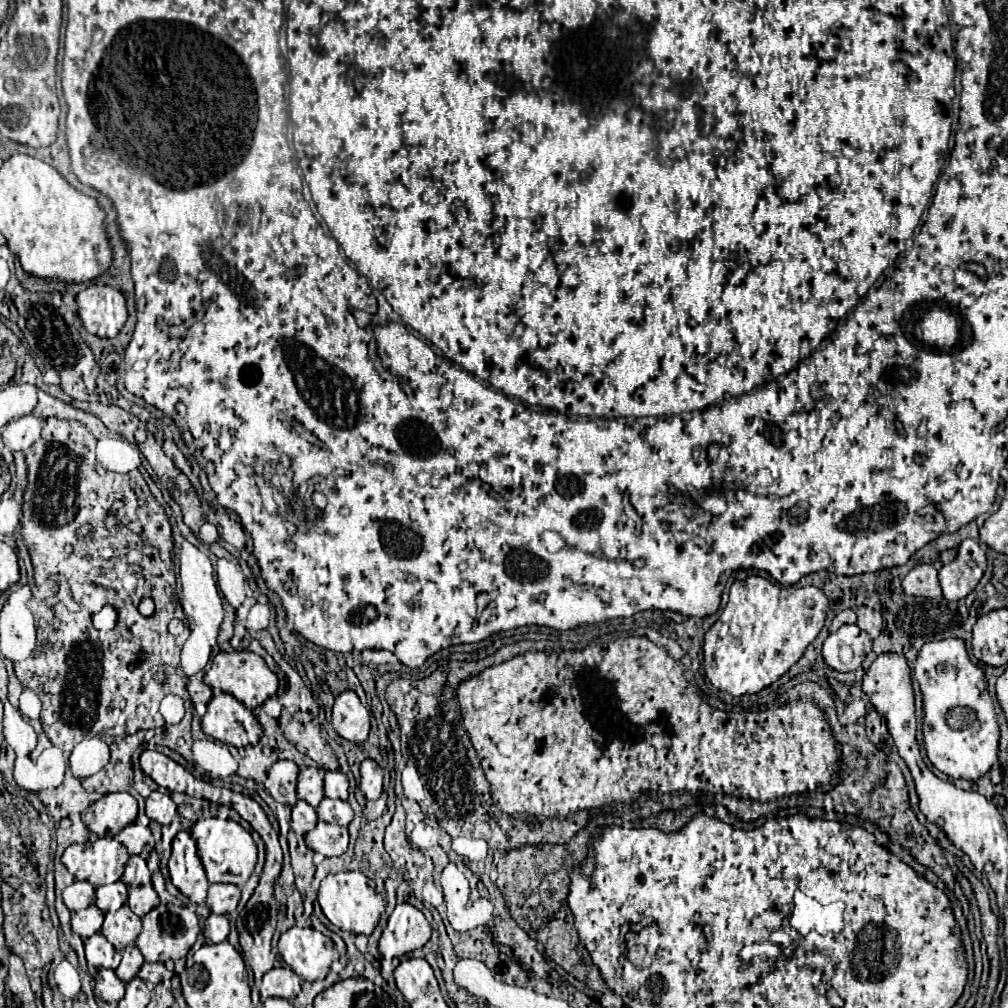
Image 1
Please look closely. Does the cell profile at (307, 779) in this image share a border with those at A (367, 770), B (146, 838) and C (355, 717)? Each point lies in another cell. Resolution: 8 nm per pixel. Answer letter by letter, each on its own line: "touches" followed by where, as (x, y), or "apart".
A: apart
B: apart
C: apart

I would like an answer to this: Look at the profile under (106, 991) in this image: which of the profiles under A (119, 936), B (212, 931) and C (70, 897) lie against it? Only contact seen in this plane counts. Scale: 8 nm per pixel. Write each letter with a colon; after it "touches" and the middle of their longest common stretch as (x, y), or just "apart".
A: apart
B: apart
C: apart

